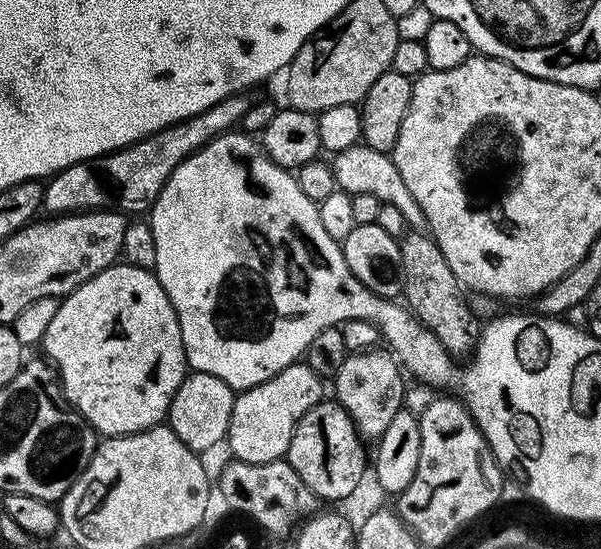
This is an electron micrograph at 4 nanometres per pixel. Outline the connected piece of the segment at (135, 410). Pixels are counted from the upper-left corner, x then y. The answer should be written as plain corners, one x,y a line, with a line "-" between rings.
115,264
109,266
104,272
92,276
65,295
60,301
59,311
56,312
56,316
53,317
52,322
48,325
47,331
44,332
40,343
40,350
43,350
41,353
52,363
60,379
60,390
64,395
65,401
85,418
87,424
92,429
97,430
99,435
106,438
124,437
128,434
140,433
143,430
152,429
153,426
159,425
169,415
172,396
176,396
176,388
180,388
180,384
185,380
188,373
186,353
184,352
178,317
168,300
168,296
164,292
164,288
158,283
158,275
151,272
147,267
146,271
142,266
122,265

